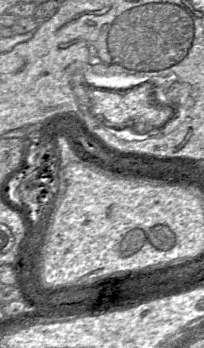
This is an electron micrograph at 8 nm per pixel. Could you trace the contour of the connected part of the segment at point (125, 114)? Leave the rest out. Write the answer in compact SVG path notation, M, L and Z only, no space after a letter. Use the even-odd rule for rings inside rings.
M148 85L123 96L91 89L91 114L100 114L112 122L145 124L152 127L166 123L173 114L173 106L160 103L155 88Z

